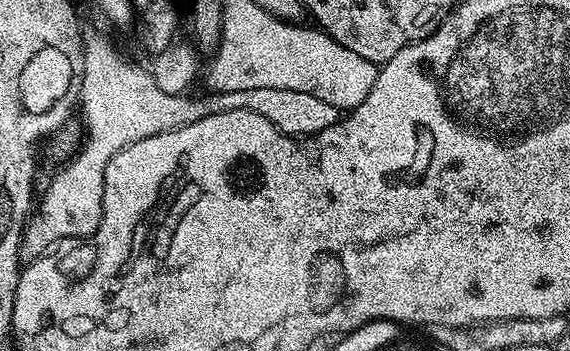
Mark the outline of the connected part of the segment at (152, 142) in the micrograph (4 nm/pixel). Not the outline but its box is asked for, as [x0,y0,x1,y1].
[41,127,194,293]

